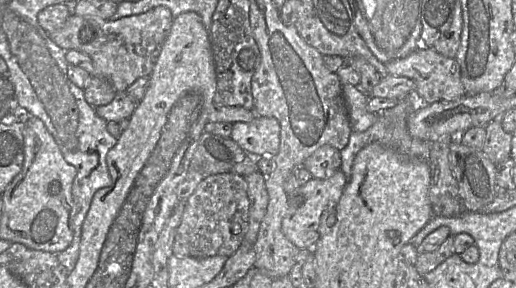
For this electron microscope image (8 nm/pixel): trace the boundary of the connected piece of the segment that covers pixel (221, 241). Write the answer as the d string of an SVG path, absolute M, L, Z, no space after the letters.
M237 173L210 175L198 184L186 201L178 225L172 254L178 257L231 256L241 245L248 229L249 198L247 182Z

